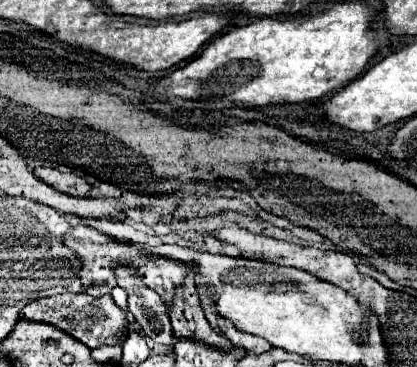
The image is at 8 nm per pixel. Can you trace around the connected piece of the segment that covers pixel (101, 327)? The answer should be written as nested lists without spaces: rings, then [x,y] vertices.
[[[86,292],[78,294],[60,294],[60,296],[48,296],[48,298],[38,298],[30,304],[26,304],[20,312],[20,318],[28,320],[48,320],[50,324],[56,324],[60,330],[68,332],[88,348],[98,348],[98,346],[112,346],[112,344],[122,344],[126,340],[126,330],[128,330],[128,312],[112,300],[110,294],[104,294],[100,298],[94,298]]]

